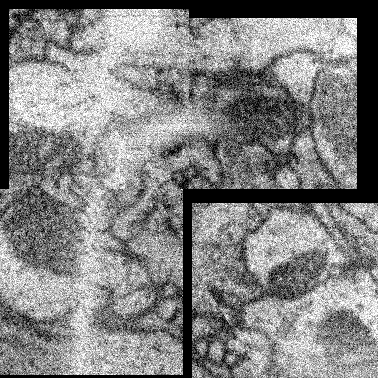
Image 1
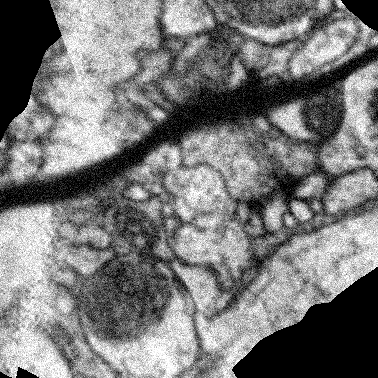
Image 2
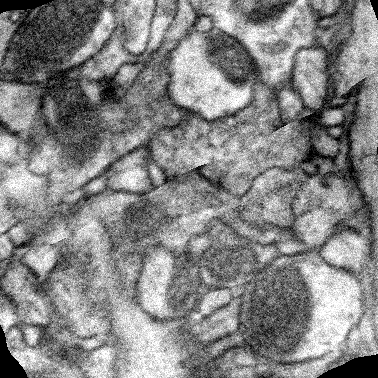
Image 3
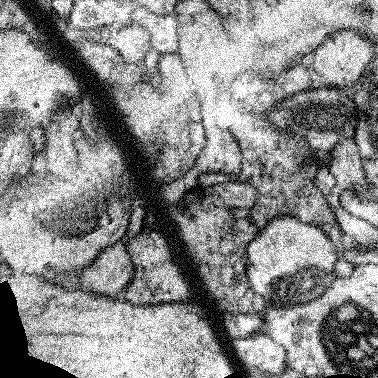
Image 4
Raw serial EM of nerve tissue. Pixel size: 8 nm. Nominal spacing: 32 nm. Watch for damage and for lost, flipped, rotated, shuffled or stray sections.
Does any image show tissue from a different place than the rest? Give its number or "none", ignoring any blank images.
none

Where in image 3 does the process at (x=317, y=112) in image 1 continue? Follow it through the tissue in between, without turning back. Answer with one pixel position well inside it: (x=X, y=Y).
(x=63, y=31)

